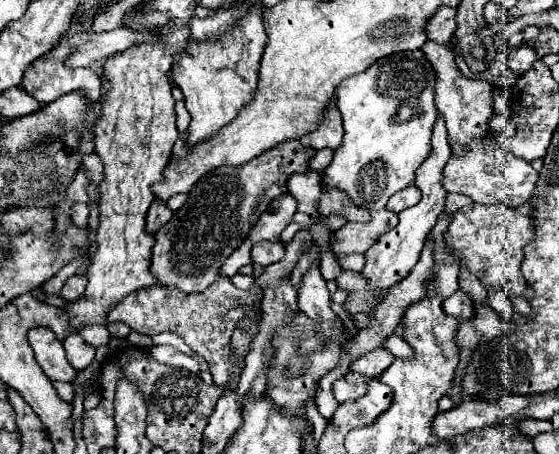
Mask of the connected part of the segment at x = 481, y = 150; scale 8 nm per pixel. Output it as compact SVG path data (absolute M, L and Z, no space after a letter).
M488 136L474 142L470 154L462 158L450 158L446 162L446 192L458 192L470 196L474 202L494 204L502 202L510 208L518 208L532 200L532 192L538 182L538 172L530 162L514 156L502 144L492 142Z

